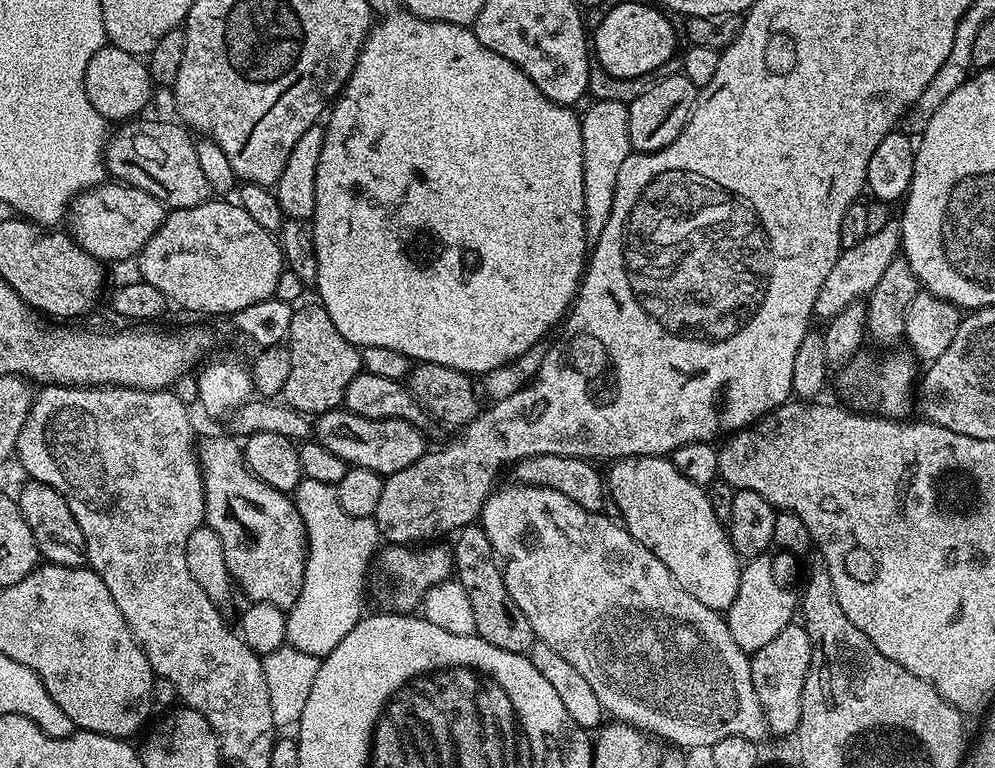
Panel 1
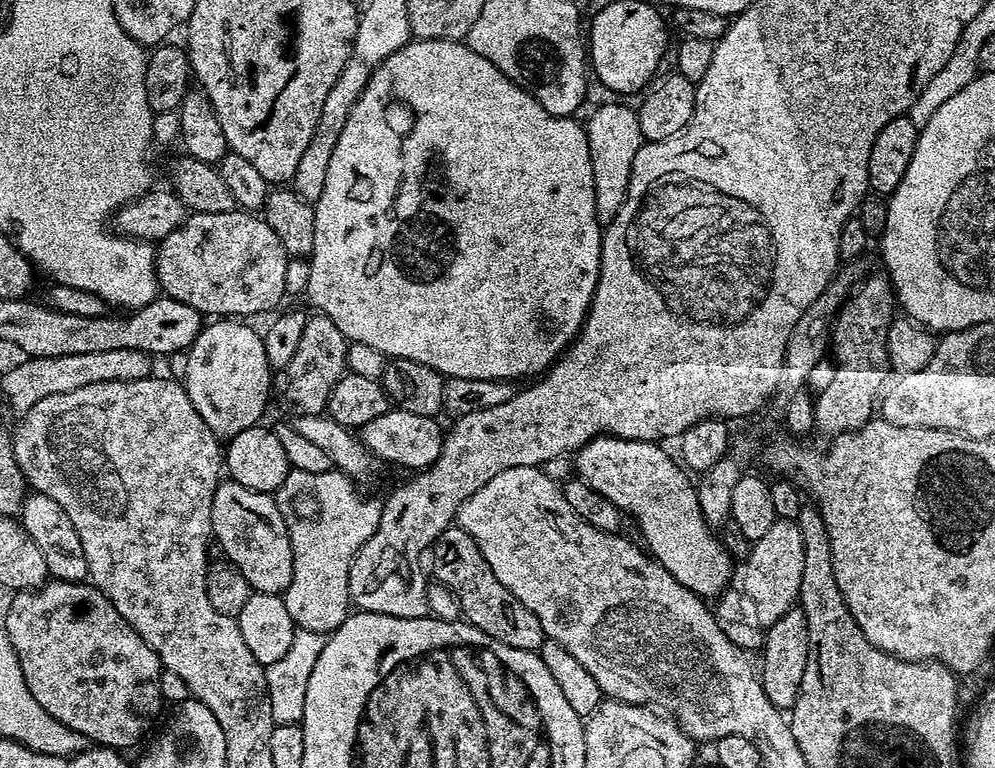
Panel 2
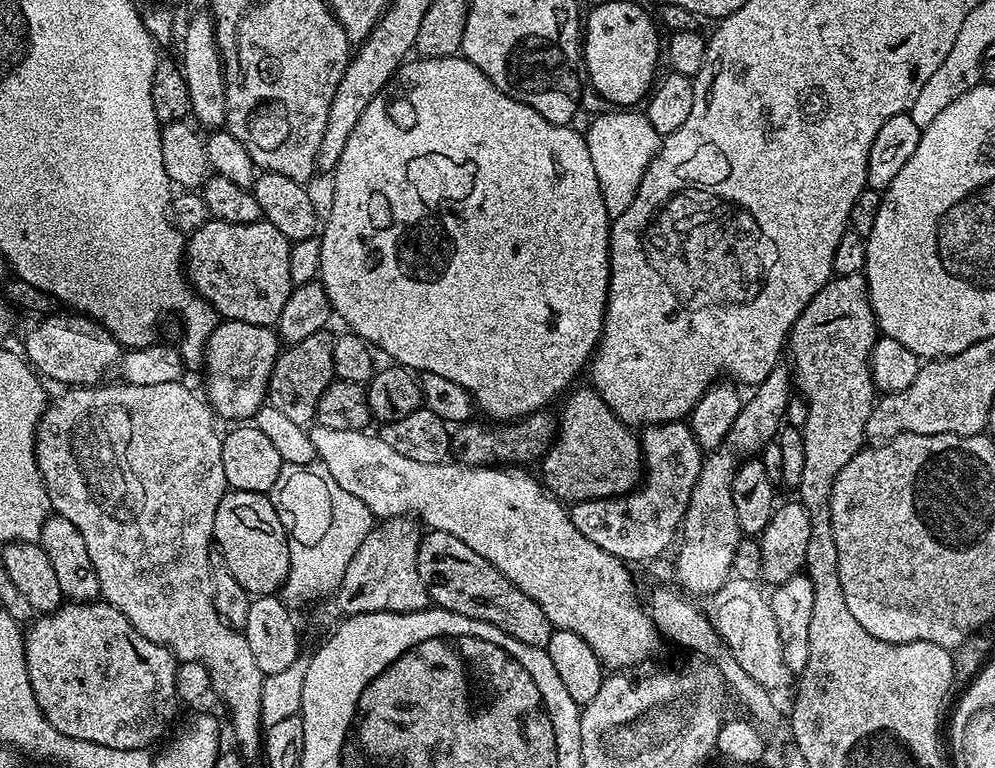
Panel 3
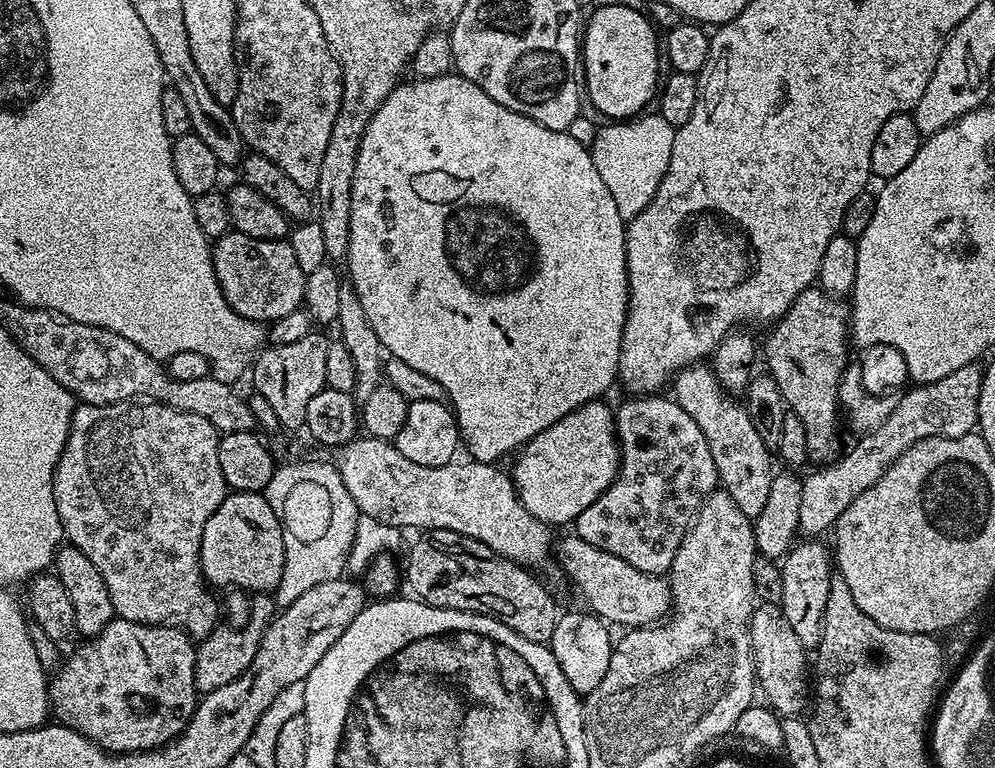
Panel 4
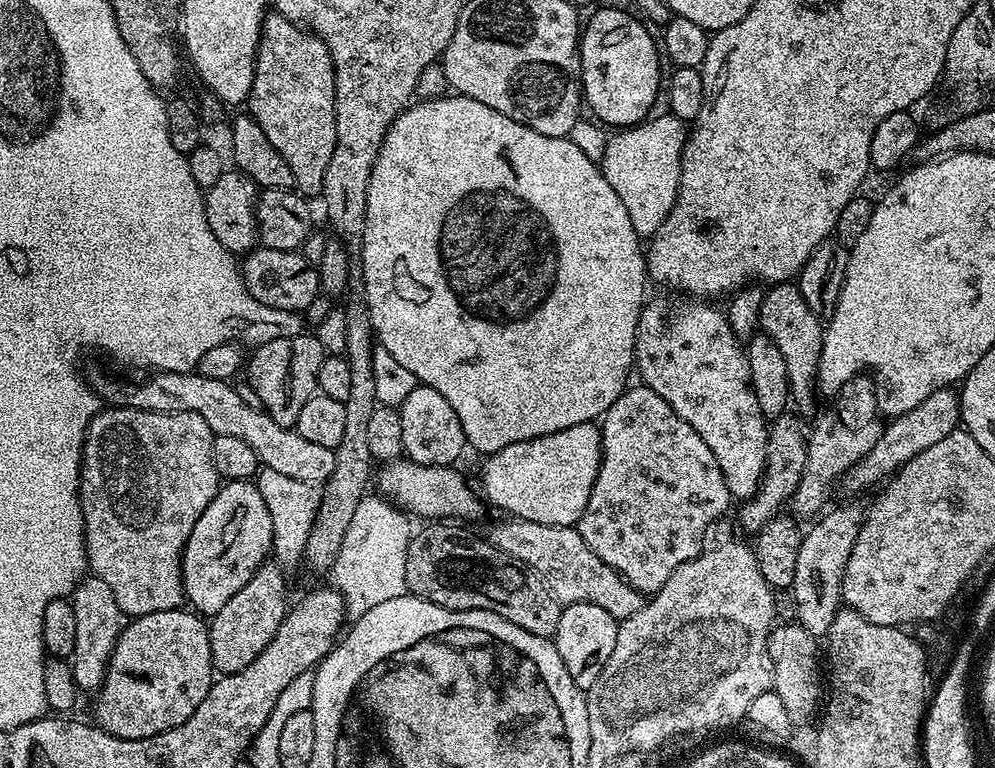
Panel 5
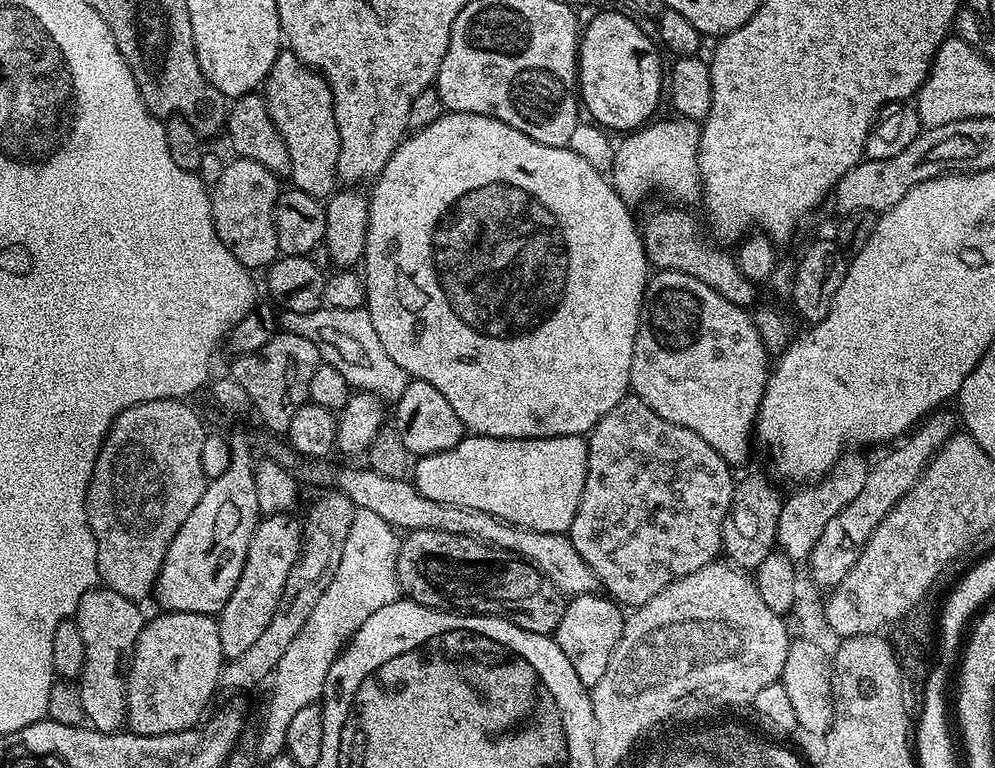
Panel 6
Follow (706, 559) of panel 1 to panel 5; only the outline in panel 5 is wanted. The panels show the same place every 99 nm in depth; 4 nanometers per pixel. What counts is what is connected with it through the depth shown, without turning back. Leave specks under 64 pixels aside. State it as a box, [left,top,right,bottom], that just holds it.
[479,423,601,526]

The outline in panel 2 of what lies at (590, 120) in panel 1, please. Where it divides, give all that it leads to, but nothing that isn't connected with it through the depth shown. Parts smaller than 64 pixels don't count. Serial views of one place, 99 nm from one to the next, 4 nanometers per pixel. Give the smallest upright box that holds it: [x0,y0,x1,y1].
[585,102,642,226]

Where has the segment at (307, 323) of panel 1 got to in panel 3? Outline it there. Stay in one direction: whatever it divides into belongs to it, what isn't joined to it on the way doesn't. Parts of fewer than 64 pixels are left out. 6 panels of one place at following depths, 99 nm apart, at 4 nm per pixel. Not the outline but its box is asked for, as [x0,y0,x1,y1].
[267,330,336,426]

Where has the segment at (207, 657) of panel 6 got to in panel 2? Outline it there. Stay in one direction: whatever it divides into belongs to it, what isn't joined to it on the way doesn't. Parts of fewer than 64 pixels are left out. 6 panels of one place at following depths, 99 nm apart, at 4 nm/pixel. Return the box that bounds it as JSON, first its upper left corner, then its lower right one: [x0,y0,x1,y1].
[2,579,162,750]

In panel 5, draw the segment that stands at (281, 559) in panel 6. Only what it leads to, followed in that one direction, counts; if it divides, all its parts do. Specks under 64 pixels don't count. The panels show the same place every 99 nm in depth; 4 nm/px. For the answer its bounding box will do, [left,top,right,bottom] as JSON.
[210,564,290,674]

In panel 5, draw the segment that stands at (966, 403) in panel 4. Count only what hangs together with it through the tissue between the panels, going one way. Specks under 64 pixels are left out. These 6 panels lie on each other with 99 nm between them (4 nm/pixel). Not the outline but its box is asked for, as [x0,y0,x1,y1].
[842,388,961,492]

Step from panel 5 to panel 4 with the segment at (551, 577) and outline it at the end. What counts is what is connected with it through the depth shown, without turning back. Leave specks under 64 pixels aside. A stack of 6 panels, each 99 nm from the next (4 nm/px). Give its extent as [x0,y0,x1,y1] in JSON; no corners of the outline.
[554,534,672,629]

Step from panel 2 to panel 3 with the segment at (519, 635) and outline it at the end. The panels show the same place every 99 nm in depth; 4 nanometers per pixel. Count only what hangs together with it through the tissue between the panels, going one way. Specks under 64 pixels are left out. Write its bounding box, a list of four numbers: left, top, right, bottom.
[418,531,553,650]

